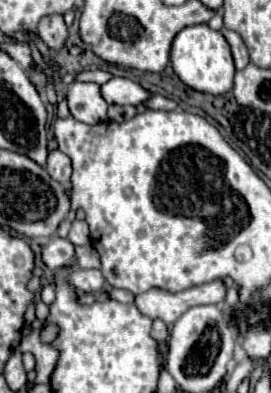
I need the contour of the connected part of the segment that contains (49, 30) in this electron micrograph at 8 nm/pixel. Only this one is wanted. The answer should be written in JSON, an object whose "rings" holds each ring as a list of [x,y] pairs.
{"rings":[[[47,16],[39,22],[37,26],[39,38],[51,48],[51,50],[61,50],[67,42],[67,26],[61,16]]]}

